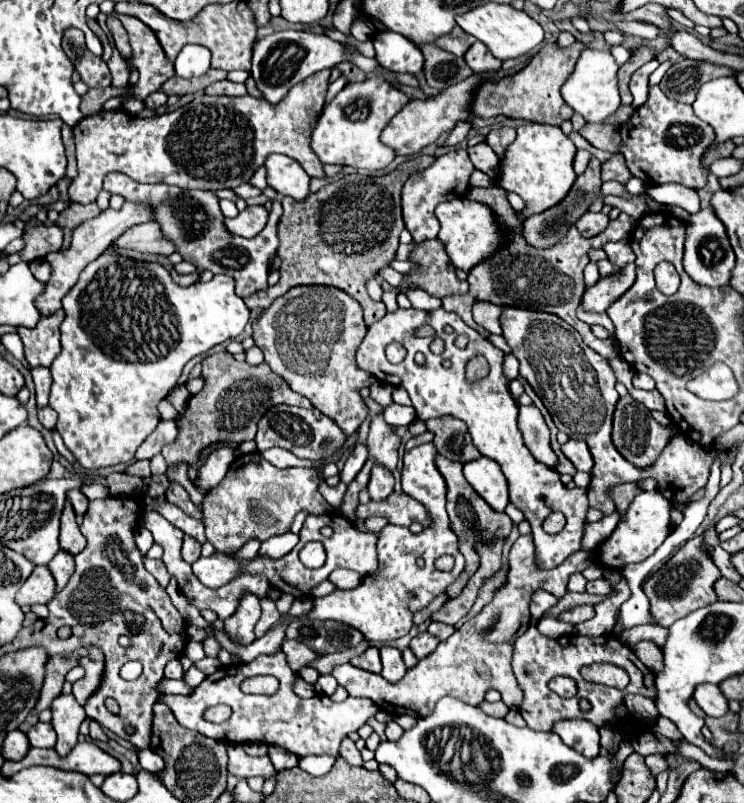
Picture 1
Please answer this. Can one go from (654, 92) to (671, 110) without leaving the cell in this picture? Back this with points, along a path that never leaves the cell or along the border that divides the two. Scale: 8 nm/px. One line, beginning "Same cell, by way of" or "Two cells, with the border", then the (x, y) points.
Same cell, by way of (664, 102)

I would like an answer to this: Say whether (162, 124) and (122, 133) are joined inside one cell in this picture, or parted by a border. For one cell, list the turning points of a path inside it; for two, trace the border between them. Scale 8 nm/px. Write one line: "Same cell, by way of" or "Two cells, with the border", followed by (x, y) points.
Same cell, by way of (133, 131)

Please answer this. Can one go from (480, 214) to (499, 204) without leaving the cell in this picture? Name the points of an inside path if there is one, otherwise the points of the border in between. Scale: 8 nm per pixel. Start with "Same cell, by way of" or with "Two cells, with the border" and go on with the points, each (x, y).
Two cells, with the border (467, 196), (470, 200), (485, 203), (485, 205), (491, 207), (494, 214), (498, 215), (498, 222), (501, 222), (502, 226), (505, 226), (508, 231)

